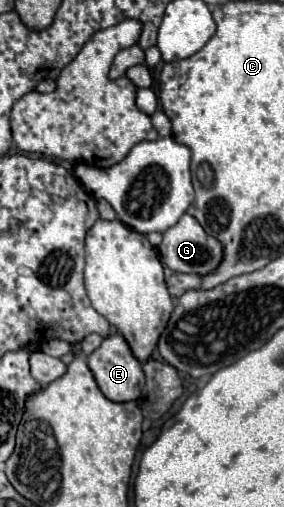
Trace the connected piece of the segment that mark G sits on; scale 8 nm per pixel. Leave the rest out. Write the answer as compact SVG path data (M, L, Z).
M184 213L180 217L180 221L164 233L164 239L162 239L160 247L158 247L158 253L160 253L160 261L164 265L168 265L176 273L206 275L210 271L214 271L218 267L218 263L222 261L222 245L220 245L220 241L206 235L202 225L188 213Z

